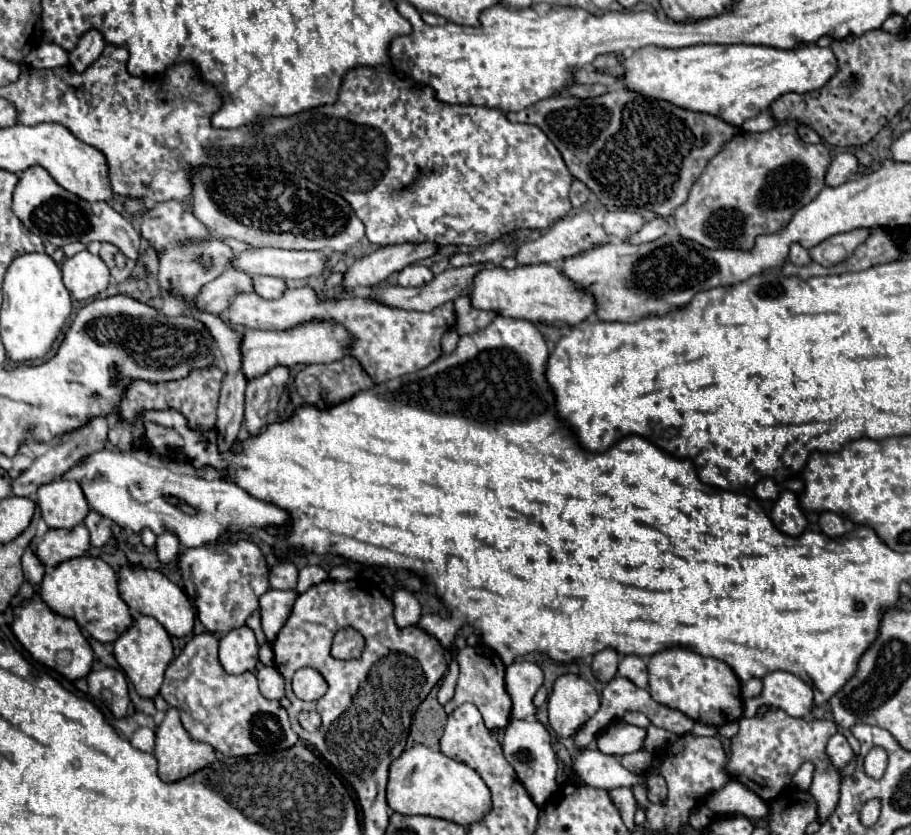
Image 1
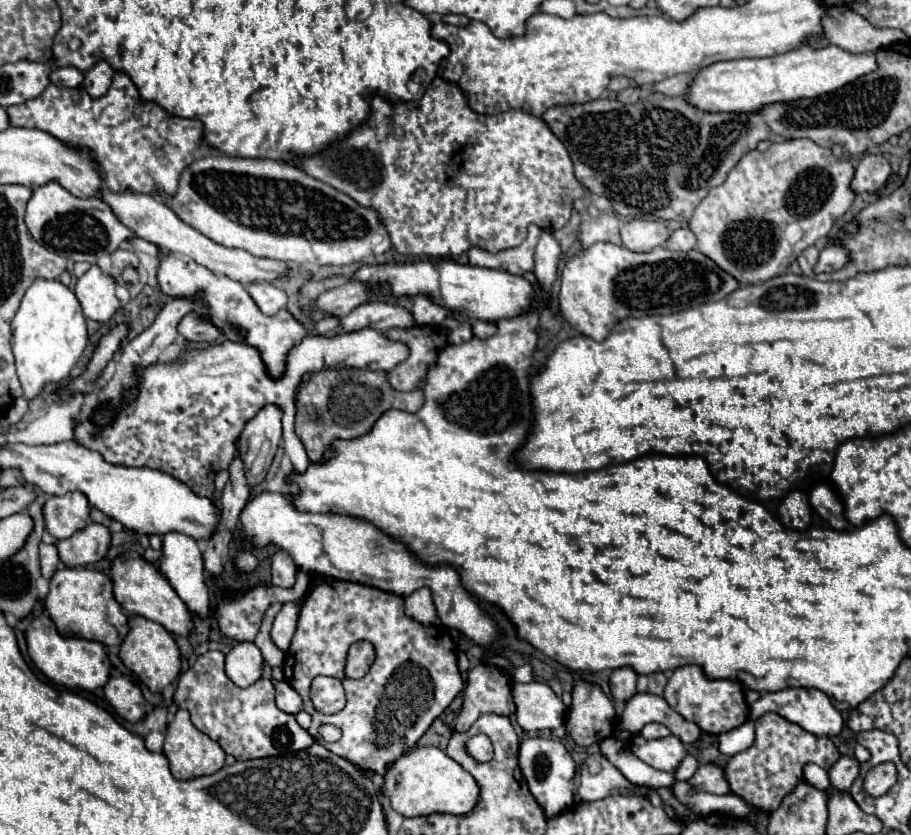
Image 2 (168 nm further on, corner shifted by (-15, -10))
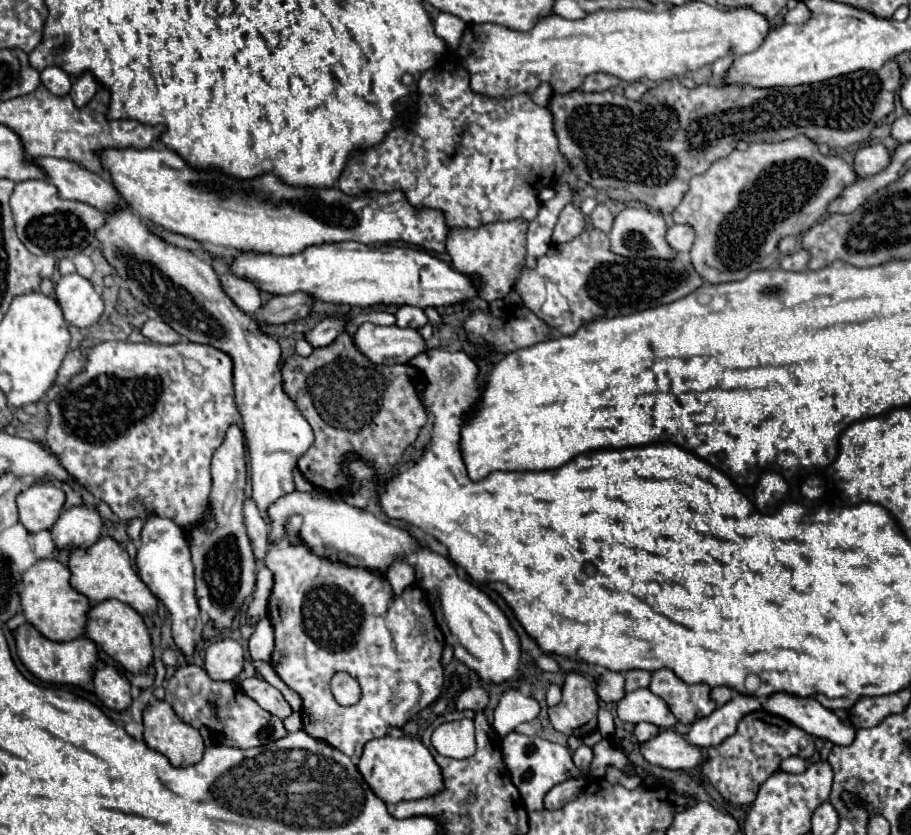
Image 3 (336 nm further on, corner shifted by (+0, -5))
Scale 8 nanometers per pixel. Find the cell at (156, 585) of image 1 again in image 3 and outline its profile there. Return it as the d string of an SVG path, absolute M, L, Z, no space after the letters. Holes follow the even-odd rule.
M110 536L100 538L90 548L80 548L70 552L70 564L72 572L72 586L80 590L84 596L88 596L94 604L100 604L104 600L120 600L128 606L132 606L136 612L152 616L158 612L158 598L148 590L148 586L140 580L136 574L128 552Z

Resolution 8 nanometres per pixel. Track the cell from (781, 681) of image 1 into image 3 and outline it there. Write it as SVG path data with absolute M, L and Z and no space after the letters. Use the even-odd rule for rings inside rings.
M776 692L766 698L764 710L782 716L784 720L800 726L804 732L816 738L828 738L838 746L852 744L854 728L848 724L842 726L842 720L814 698L800 698L788 692Z

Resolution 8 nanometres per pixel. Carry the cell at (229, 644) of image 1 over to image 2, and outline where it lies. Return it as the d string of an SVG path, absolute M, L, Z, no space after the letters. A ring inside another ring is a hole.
M237 643L225 655L225 673L237 687L253 685L263 673L263 655L255 643Z

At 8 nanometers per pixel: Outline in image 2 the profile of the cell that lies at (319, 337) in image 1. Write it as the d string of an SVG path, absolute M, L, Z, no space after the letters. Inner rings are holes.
M361 329L355 333L339 333L337 337L319 337L305 335L305 339L293 347L287 355L287 371L281 379L271 379L265 371L265 365L259 357L259 351L245 343L223 341L217 345L209 345L205 349L185 351L181 357L171 359L167 363L153 363L137 369L139 377L139 393L135 399L127 403L127 407L113 409L113 419L107 425L97 425L93 419L83 419L75 425L73 441L97 451L103 455L107 463L123 465L123 467L149 467L163 471L181 483L185 483L195 495L207 497L215 501L215 475L221 469L227 469L237 453L237 437L241 435L245 423L253 419L265 405L275 405L283 411L283 447L289 455L293 469L301 475L309 467L309 459L301 439L295 435L295 391L301 379L307 373L317 373L321 369L331 367L359 367L359 369L383 369L391 371L399 363L409 357L409 347L405 343L387 339L385 333L375 329Z

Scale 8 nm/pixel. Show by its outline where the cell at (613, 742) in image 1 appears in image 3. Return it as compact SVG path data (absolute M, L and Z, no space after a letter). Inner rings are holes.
M662 730L656 738L638 744L638 750L650 764L668 770L688 770L704 760L702 750L690 746L686 738L674 730Z

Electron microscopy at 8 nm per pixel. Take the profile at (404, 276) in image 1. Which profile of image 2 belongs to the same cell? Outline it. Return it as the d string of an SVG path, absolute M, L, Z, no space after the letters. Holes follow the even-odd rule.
M417 295L413 299L413 319L417 325L441 325L443 319L447 317L447 311L433 303L431 299L423 297L423 295Z

